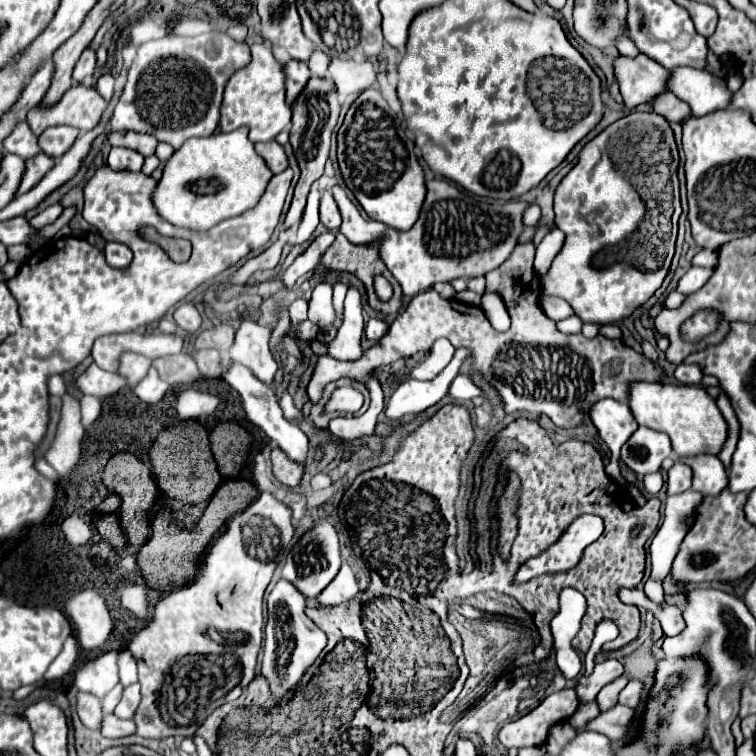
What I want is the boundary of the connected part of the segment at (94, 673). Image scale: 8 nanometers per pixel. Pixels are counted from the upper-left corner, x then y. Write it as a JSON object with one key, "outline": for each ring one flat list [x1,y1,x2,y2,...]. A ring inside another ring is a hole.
{"outline":[[106,652,96,660,90,660,74,674,74,686,80,692,94,694,104,698,116,684,120,682,118,676,118,652]]}

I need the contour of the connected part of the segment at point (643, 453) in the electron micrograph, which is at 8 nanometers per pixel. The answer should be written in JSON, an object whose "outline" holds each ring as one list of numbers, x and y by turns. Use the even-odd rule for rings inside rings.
{"outline":[[640,426,622,448,622,462,636,474,660,470,664,458,672,454,672,444,666,434]]}

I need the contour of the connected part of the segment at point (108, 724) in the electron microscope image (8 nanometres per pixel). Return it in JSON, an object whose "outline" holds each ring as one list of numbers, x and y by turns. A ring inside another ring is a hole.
{"outline":[[106,714,102,722,102,734,106,738,124,738,136,734,136,724,132,720,120,720,114,714]]}

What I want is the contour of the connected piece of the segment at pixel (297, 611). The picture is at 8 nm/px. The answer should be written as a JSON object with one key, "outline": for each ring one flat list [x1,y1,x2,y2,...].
{"outline":[[278,580,274,590,268,596,268,624,266,624,266,640,264,640,264,656,260,672,268,680,272,700,278,702,290,696,306,670,316,662,320,652,326,646,326,634,306,616,306,598,296,590,294,584,286,580]]}

